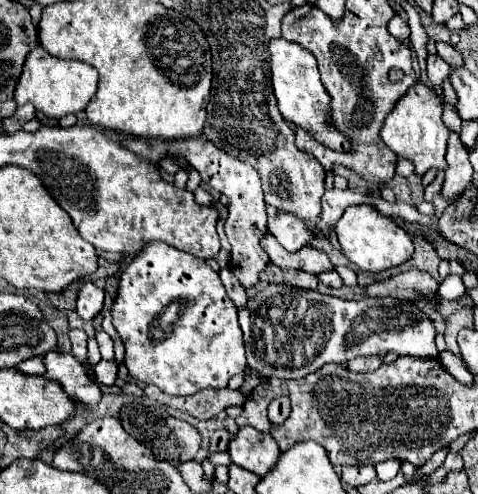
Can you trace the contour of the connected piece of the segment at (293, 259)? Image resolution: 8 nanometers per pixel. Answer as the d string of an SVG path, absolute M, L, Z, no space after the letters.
M266 234L262 238L262 248L270 256L270 260L276 266L282 266L282 268L298 268L298 270L306 270L310 274L320 274L320 272L326 272L326 270L334 270L328 254L320 248L302 246L296 252L288 252L272 234Z

